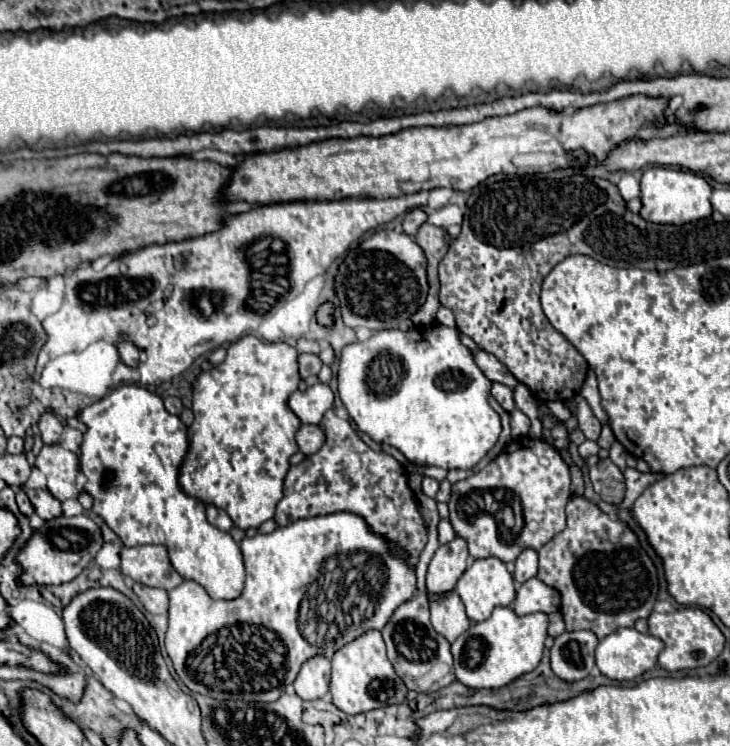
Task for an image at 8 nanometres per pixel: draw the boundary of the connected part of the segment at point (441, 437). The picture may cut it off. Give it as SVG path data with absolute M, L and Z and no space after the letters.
M432 323L432 325L426 325L426 327L412 327L408 331L402 331L402 329L376 331L366 341L356 341L356 343L346 345L340 353L340 359L338 359L338 393L340 393L342 403L346 405L352 421L358 425L358 429L362 433L366 433L372 441L390 445L390 447L398 449L408 461L424 465L424 467L434 465L434 467L442 467L442 469L464 469L464 471L468 471L486 457L486 453L494 447L494 443L496 443L496 439L502 431L500 417L490 403L490 387L492 387L492 381L476 365L472 351L460 341L460 331L456 327L446 327L442 323Z

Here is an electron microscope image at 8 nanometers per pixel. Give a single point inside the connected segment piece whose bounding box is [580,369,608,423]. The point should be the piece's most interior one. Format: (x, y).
(589, 391)

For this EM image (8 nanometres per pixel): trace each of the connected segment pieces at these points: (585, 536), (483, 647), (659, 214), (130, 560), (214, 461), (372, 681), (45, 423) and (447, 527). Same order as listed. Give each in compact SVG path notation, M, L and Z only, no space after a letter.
M574 495L566 505L566 515L566 529L538 551L540 567L536 575L560 593L566 631L588 629L604 639L610 631L632 627L638 619L648 617L658 595L658 573L636 535L586 497Z
M496 607L492 615L472 625L452 643L452 657L454 657L454 673L456 681L470 689L490 689L490 687L504 687L512 683L524 673L530 673L538 667L544 651L544 641L548 637L548 615L534 613L518 617L508 607Z
M652 167L642 173L640 215L650 223L692 223L694 219L706 219L706 215L712 215L710 193L712 187L698 173L674 167Z
M138 545L122 547L120 571L134 583L146 587L160 587L172 591L182 583L182 577L172 569L166 547L162 545Z
M246 335L246 337L238 339L236 343L232 343L232 345L228 347L228 351L226 351L226 359L224 359L218 367L206 371L206 373L202 373L202 375L198 375L198 379L196 379L196 383L194 383L194 391L192 391L194 423L188 427L190 449L188 449L188 455L186 455L186 459L184 459L184 465L182 465L180 485L184 487L184 491L186 491L188 495L194 495L194 497L202 499L204 503L212 503L212 505L216 505L218 509L224 509L224 511L230 515L230 519L234 521L234 525L240 527L240 529L258 527L260 523L272 519L272 517L274 517L276 503L278 503L278 501L282 499L282 495L284 495L284 493L282 493L282 485L284 485L286 471L288 471L288 467L290 467L288 459L298 451L298 445L296 445L296 441L294 441L294 433L296 433L298 427L300 427L300 419L286 407L286 399L288 399L288 395L290 395L294 389L298 389L298 383L300 383L300 375L298 375L298 353L296 353L296 349L290 347L290 345L286 345L286 343L262 343L262 341L256 339L254 335Z
M368 631L362 637L354 639L346 647L334 653L332 657L332 679L330 679L330 693L334 697L334 705L348 713L358 715L378 707L396 705L406 701L406 685L394 673L392 663L386 657L386 645L380 631Z
M44 413L38 427L40 427L42 441L46 445L60 445L62 443L62 421L54 413Z
M448 519L440 521L440 525L438 525L438 539L440 539L440 543L446 545L446 543L450 543L450 539L454 539L454 537L456 537L456 533L454 533L452 525L448 523Z

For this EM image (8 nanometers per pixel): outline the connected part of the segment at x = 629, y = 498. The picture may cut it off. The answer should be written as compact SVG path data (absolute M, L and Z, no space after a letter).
M626 469L624 471L624 477L626 477L626 495L624 495L624 501L620 505L616 505L616 509L628 509L632 507L632 503L636 501L636 497L650 485L654 483L656 479L660 479L662 475L652 475L652 473L640 473L636 469Z

